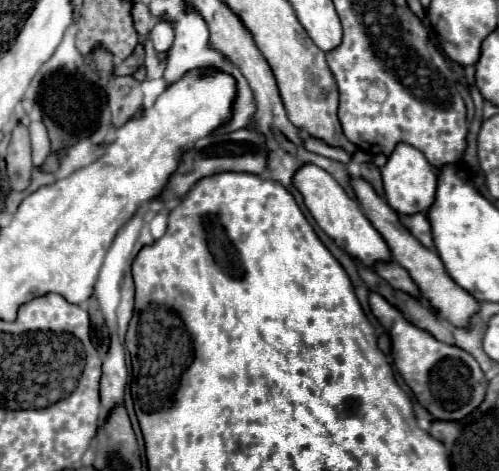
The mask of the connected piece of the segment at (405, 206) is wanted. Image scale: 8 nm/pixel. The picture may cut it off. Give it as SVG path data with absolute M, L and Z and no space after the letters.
M399 142L395 150L389 154L387 164L381 168L383 184L385 184L385 196L389 206L401 214L415 214L415 212L427 212L429 206L435 200L435 188L437 188L437 174L433 166L427 162L423 152L415 150L413 146L407 146L405 142Z

